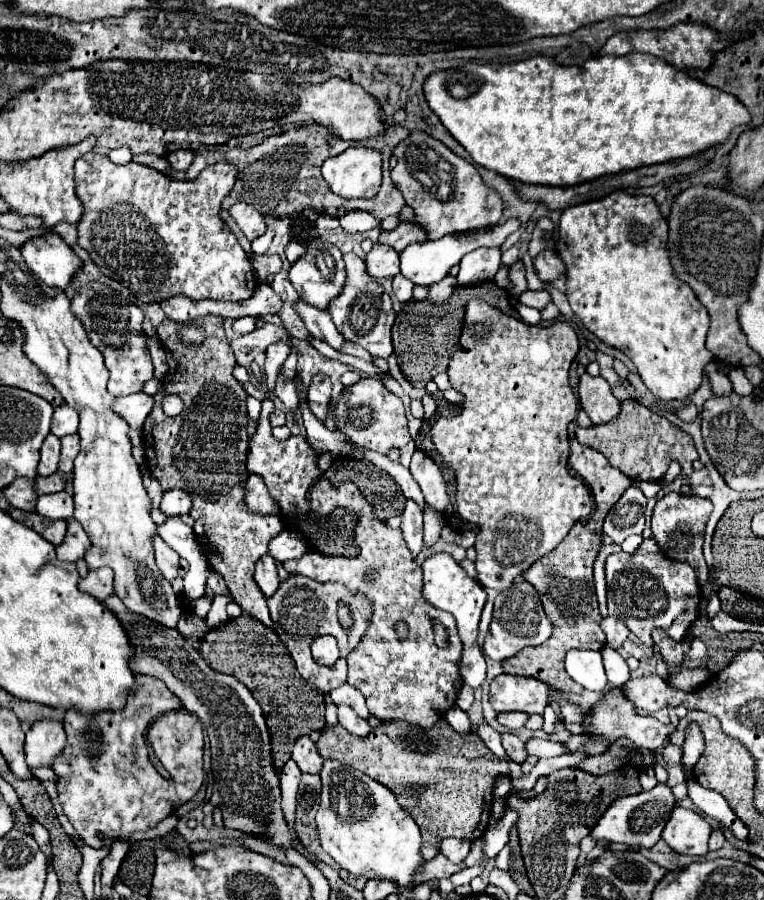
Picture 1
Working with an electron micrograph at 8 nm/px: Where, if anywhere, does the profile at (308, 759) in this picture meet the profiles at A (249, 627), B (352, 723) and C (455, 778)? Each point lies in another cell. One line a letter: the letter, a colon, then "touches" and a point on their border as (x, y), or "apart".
A: touches (294, 743)
B: apart
C: touches (318, 751)

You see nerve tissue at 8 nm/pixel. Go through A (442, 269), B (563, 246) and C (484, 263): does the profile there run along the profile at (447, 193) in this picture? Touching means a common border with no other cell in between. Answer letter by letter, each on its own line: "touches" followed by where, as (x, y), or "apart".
A: touches (462, 232)
B: apart
C: apart

